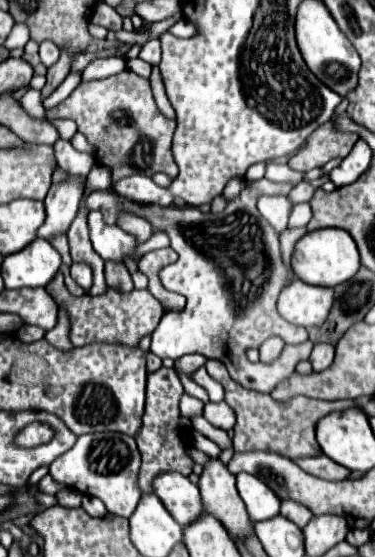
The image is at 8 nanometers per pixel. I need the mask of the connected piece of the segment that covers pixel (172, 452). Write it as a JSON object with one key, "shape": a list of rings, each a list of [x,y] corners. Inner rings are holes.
{"shape":[[[162,366],[156,372],[148,374],[148,388],[146,388],[146,410],[142,416],[142,426],[138,430],[136,442],[138,442],[138,450],[142,454],[142,468],[140,468],[140,488],[142,492],[152,492],[152,480],[156,478],[156,474],[166,472],[166,470],[176,470],[182,474],[190,474],[194,460],[188,456],[186,446],[190,446],[188,440],[188,432],[184,426],[180,426],[180,410],[178,410],[178,402],[180,396],[184,394],[182,382],[176,374],[174,368],[166,368]]]}

